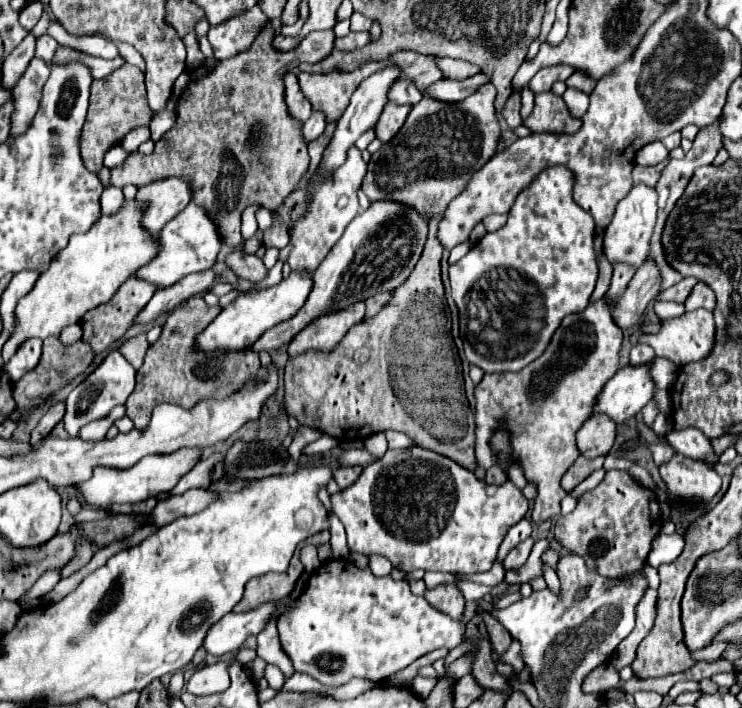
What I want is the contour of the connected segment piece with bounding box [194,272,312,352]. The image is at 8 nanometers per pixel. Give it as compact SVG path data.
M292 272L290 278L284 278L278 286L272 286L268 290L250 290L240 294L232 304L228 304L218 318L196 336L196 346L200 352L236 352L250 348L266 330L278 326L282 320L288 320L298 312L298 308L306 302L306 296L312 290L312 278L302 272Z

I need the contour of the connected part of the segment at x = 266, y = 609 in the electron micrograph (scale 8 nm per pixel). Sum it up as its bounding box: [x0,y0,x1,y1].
[202,602,274,656]

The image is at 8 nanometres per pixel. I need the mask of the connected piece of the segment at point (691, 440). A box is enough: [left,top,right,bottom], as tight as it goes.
[666,428,718,466]

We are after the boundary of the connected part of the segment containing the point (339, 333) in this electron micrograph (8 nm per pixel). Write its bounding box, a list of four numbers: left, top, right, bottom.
[288,302,364,360]

